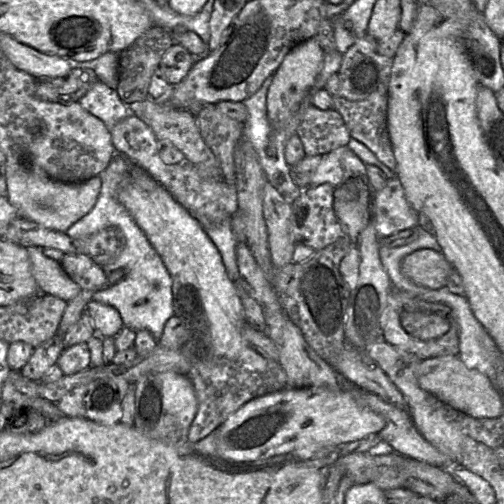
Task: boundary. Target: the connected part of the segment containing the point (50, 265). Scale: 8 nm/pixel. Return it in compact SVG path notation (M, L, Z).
M26 247L30 261L33 277L38 284L41 293L45 293L66 302L72 300L81 291L64 271L60 261L45 256L43 247Z

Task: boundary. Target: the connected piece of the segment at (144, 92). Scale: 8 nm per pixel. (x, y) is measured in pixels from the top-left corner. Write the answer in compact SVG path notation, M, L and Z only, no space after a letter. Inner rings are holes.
M153 26L120 53L116 92L124 104L148 98L151 77L164 52L173 44L168 31Z

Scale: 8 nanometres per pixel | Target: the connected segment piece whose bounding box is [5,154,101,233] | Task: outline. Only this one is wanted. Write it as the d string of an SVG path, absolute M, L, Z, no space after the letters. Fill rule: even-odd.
M19 154L7 155L5 179L7 198L21 216L45 228L64 233L93 208L101 187L99 176L75 183L54 180Z

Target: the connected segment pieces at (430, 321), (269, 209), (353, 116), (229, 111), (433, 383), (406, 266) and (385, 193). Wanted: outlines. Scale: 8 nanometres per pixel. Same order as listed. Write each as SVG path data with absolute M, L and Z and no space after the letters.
M403 310L400 322L410 335L423 341L436 339L449 330L449 322L433 312Z
M267 183L264 189L263 215L270 258L276 268L292 262L294 240L290 230L290 214L291 203Z
M355 46L344 54L338 71L339 89L332 95L332 109L342 117L351 136L367 146L389 169L396 173L396 159L387 128L388 85L393 57L378 53L363 54Z
M221 101L204 106L197 114L197 125L207 147L217 156L228 183L234 179L234 150L244 137L248 118L244 102Z
M444 356L422 360L417 368L419 386L439 400L474 418L496 418L503 413L503 396L493 381L485 374L469 369L454 356Z
M420 249L408 254L401 263L402 273L415 284L430 288L443 288L447 259L442 252Z
M398 178L387 179L385 187L373 192L372 224L378 241L418 225L419 213L409 204Z

